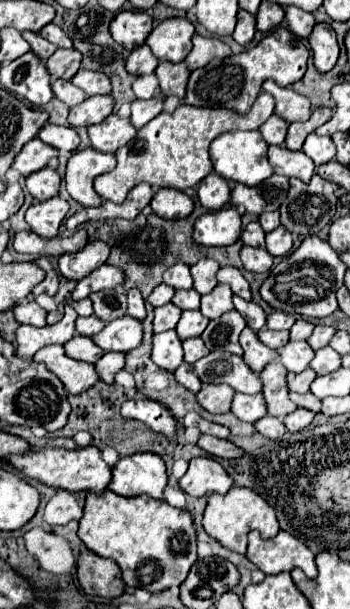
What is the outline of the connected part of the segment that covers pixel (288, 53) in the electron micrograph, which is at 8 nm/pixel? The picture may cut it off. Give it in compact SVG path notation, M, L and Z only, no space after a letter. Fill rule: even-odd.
M277 27L267 33L253 49L229 55L225 59L213 59L205 67L193 71L187 83L185 101L197 107L227 107L237 113L247 113L265 79L273 79L279 87L287 87L303 77L307 59L309 51L299 41L299 37L295 37L285 27Z

